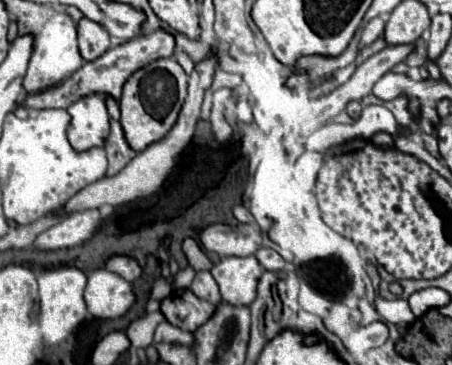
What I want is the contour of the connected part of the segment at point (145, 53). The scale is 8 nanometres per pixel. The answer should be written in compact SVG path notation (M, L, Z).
M156 29L152 33L142 33L118 47L108 49L102 57L98 57L96 61L88 61L84 63L76 73L72 73L68 79L64 79L60 85L50 87L46 91L34 93L34 95L26 95L24 105L26 107L34 107L34 109L66 109L68 105L72 105L74 101L90 95L90 93L108 93L112 95L116 101L120 99L122 93L122 85L126 83L126 79L138 71L142 65L148 65L150 61L156 61L160 57L172 57L174 55L174 35L164 31L164 29Z

